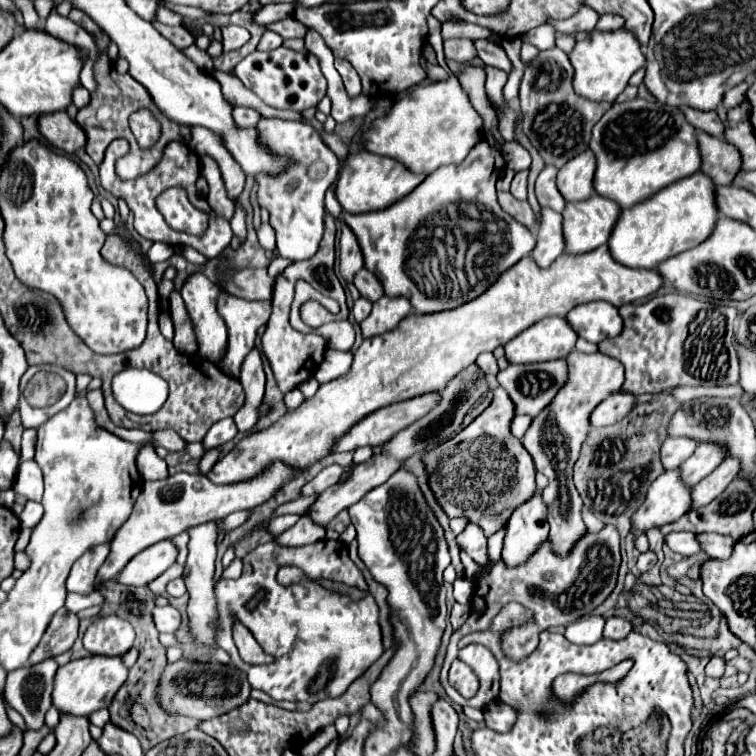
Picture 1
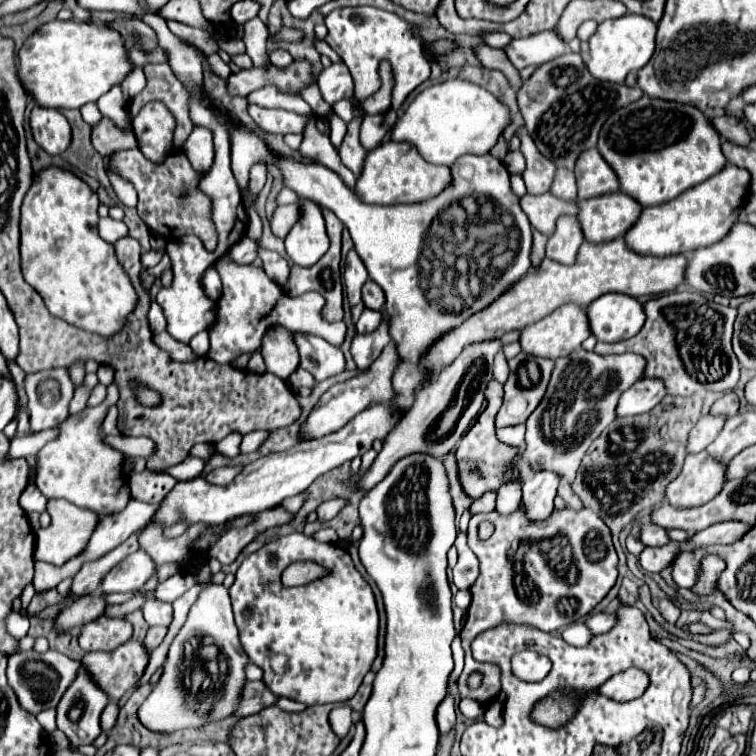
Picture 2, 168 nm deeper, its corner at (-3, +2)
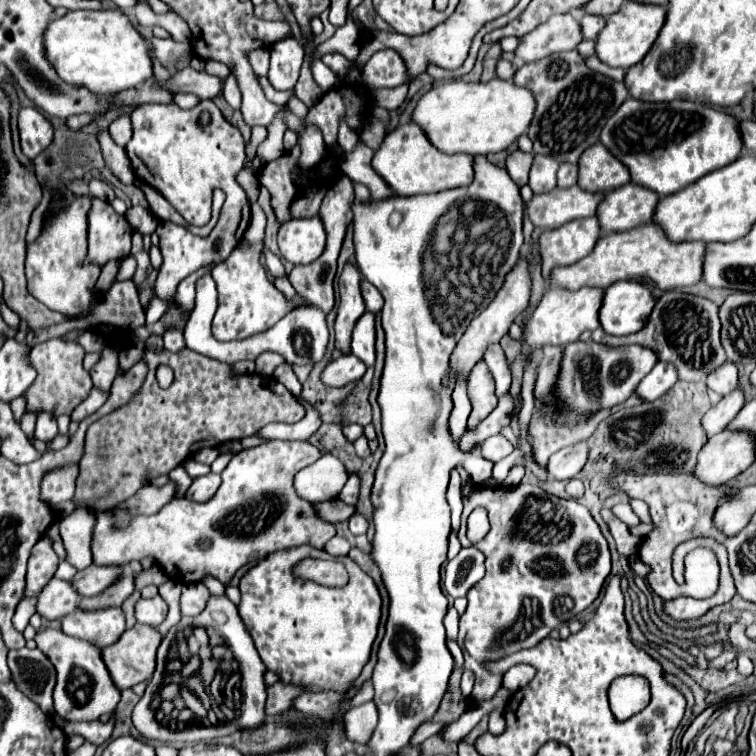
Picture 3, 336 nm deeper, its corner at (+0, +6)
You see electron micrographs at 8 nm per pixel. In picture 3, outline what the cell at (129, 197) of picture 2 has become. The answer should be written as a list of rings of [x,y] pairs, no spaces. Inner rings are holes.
[[[108,130],[100,132],[98,134],[98,142],[102,146],[102,152],[104,152],[104,160],[108,164],[108,168],[118,176],[118,180],[122,184],[132,184],[134,182],[134,174],[132,174],[132,166],[130,166],[130,160],[126,156],[126,150],[116,146],[108,134]]]

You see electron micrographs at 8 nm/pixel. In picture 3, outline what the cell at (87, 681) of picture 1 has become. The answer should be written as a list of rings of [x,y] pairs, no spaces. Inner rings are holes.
[[[136,624],[134,628],[126,630],[116,644],[102,650],[102,658],[120,690],[152,678],[160,642],[162,634],[156,628]]]

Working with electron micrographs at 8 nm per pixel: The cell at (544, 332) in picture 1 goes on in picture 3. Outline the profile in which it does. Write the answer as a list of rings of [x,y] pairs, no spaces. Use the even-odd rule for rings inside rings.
[[[584,286],[580,290],[566,290],[566,288],[552,288],[548,290],[538,308],[534,310],[534,316],[532,320],[528,322],[526,326],[526,342],[530,348],[542,348],[546,344],[570,344],[570,342],[576,342],[578,336],[586,330],[596,330],[600,326],[600,320],[598,320],[598,310],[600,310],[600,304],[602,304],[602,298],[604,298],[604,290],[602,288],[590,288],[590,286]]]

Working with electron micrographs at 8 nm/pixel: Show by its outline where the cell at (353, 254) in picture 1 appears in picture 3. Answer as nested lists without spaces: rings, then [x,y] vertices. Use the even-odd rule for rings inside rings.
[[[346,264],[340,280],[340,304],[338,304],[338,316],[334,322],[336,330],[336,350],[342,354],[350,354],[350,340],[352,340],[352,330],[358,318],[366,312],[364,300],[360,296],[360,272],[356,266]]]

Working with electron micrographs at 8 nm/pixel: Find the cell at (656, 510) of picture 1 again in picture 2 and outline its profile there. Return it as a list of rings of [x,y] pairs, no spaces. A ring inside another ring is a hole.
[[[707,452],[687,456],[683,472],[667,484],[667,500],[675,508],[695,508],[719,494],[725,482],[725,466],[709,458]]]

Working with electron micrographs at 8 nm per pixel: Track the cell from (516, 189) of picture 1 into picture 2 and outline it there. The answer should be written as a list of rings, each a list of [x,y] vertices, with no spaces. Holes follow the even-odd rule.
[[[523,126],[517,130],[517,136],[521,140],[521,152],[527,160],[527,168],[523,172],[523,182],[527,186],[529,194],[545,194],[553,182],[555,176],[555,164],[547,160],[533,144],[531,136],[523,130]]]

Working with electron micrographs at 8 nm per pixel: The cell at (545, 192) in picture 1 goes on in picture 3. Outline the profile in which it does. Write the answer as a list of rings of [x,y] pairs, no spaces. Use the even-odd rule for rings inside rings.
[[[560,164],[558,170],[558,186],[570,188],[578,182],[578,166],[576,164]]]

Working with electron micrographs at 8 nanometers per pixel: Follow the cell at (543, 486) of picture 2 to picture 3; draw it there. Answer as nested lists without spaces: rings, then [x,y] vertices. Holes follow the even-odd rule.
[[[578,442],[578,444],[558,450],[556,454],[550,456],[548,474],[556,480],[574,478],[584,468],[584,464],[588,460],[588,452],[590,452],[590,448],[586,442]]]

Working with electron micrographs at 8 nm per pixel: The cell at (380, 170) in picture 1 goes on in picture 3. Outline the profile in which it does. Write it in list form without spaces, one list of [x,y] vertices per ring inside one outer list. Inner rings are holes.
[[[410,122],[396,126],[386,134],[382,146],[376,150],[372,166],[388,182],[388,186],[398,196],[416,196],[416,194],[434,194],[450,188],[468,186],[474,180],[474,158],[468,154],[444,154],[432,146],[424,136],[424,130],[418,124]]]

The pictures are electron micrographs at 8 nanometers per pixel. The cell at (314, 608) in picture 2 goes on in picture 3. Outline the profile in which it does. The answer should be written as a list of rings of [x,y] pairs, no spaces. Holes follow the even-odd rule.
[[[298,546],[256,562],[242,576],[240,592],[242,602],[238,612],[268,670],[276,672],[282,682],[302,684],[312,692],[350,690],[370,658],[382,616],[382,596],[366,572],[352,564],[348,556],[332,558],[324,550]],[[306,558],[342,562],[350,574],[350,582],[344,588],[326,588],[312,580],[296,578],[292,570]]]

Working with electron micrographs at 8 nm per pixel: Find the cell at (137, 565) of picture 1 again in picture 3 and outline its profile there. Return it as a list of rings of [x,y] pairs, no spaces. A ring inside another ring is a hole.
[[[92,564],[86,570],[76,572],[76,576],[72,578],[72,586],[82,598],[96,596],[102,590],[106,590],[110,584],[114,584],[120,574],[122,574],[122,568],[116,568],[116,566],[104,568],[104,566]]]

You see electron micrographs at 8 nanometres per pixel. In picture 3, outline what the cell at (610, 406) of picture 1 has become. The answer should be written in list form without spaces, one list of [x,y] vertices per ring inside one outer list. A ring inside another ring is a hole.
[[[658,362],[652,372],[638,384],[636,394],[642,396],[646,402],[652,402],[660,398],[664,392],[668,392],[676,384],[676,368],[668,362]]]

